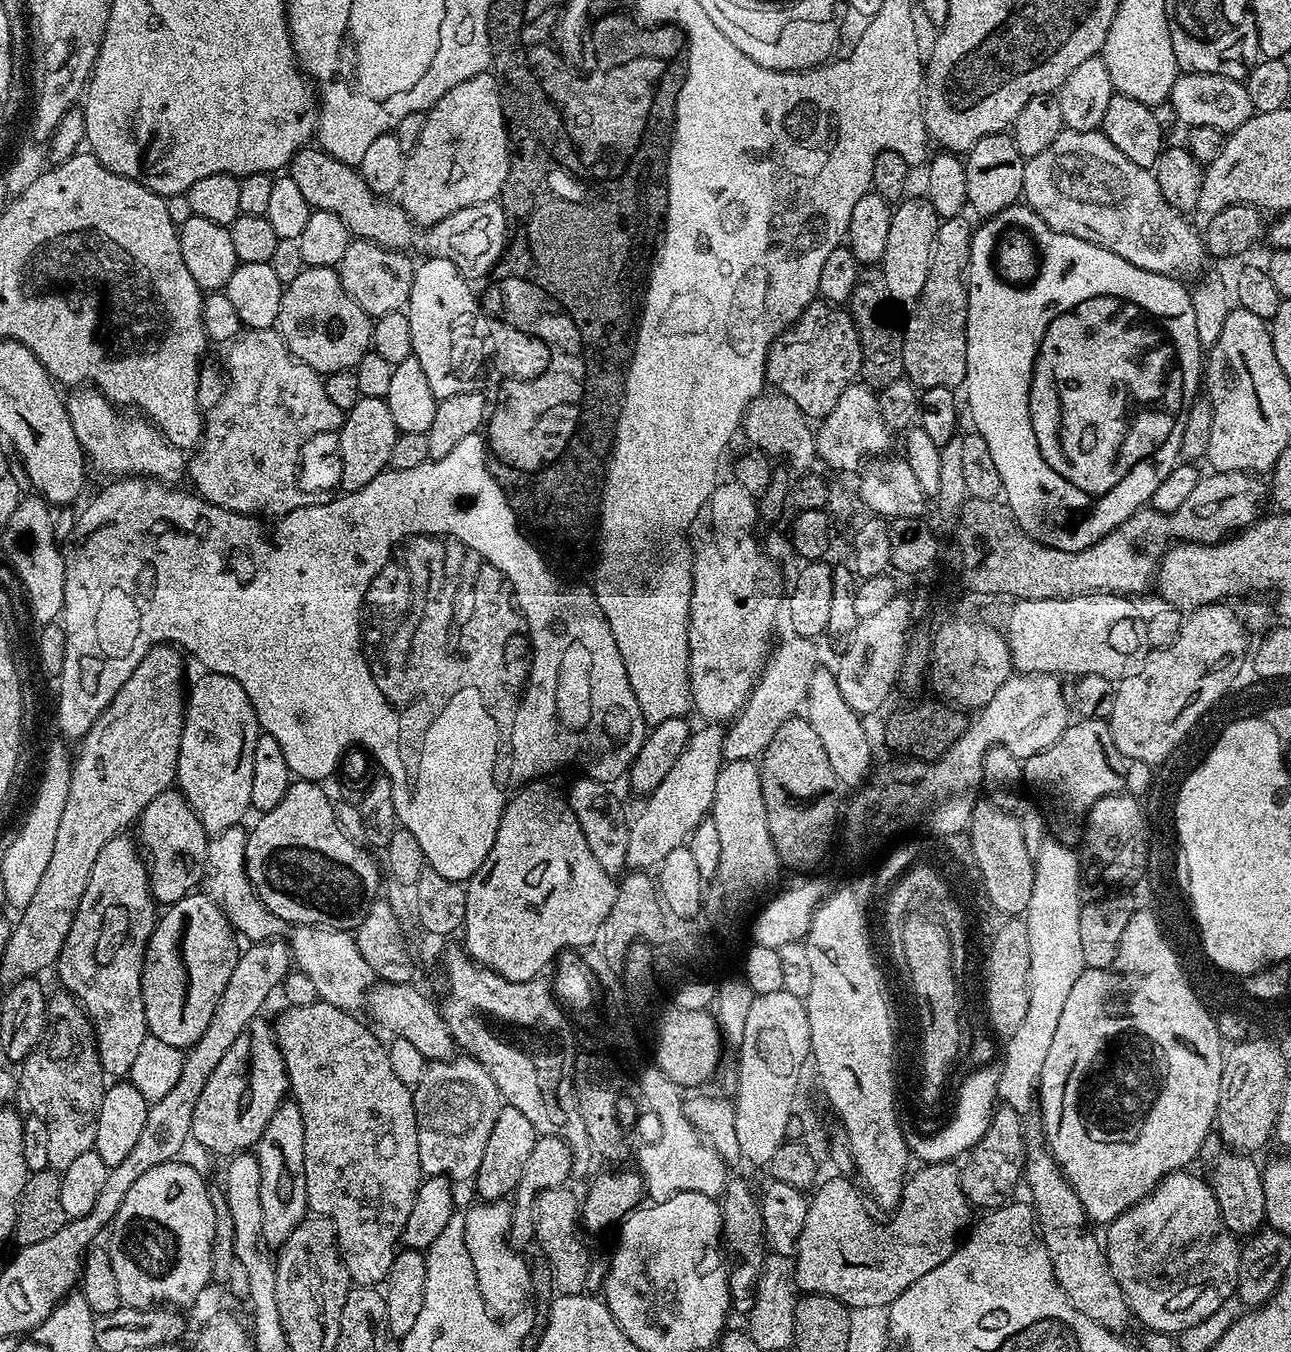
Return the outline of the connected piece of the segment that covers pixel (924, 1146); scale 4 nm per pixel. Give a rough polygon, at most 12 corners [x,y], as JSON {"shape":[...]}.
{"shape":[[1000,1067],[975,1068],[956,1091],[950,1128],[904,1137],[919,1163],[965,1155],[998,1106]]}

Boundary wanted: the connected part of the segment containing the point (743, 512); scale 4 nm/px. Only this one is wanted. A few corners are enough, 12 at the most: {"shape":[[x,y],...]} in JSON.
{"shape":[[717,483],[690,529],[695,715],[760,679],[784,577],[758,500]]}

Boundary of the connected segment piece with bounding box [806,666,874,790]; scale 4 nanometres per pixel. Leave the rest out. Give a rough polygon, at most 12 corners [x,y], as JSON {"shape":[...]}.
{"shape":[[835,671],[810,680],[806,719],[845,789],[874,768],[862,716]]}

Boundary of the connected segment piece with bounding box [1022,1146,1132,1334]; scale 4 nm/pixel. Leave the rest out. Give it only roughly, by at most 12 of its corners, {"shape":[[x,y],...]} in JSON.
{"shape":[[1047,1147],[1027,1149],[1050,1266],[1079,1313],[1132,1322],[1097,1229]]}

